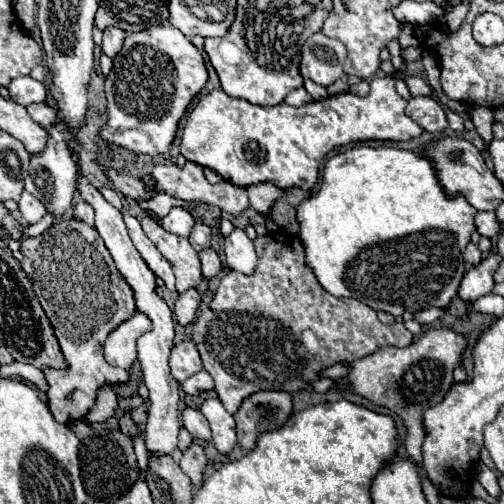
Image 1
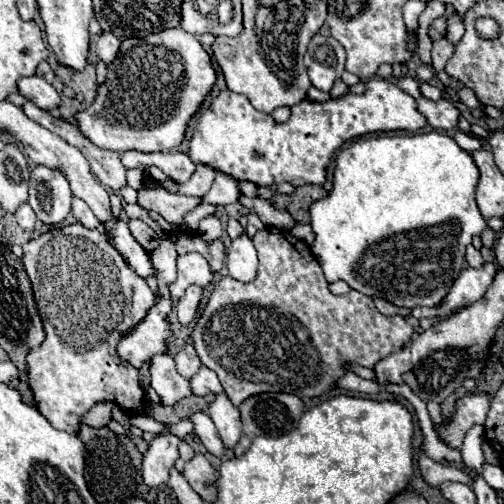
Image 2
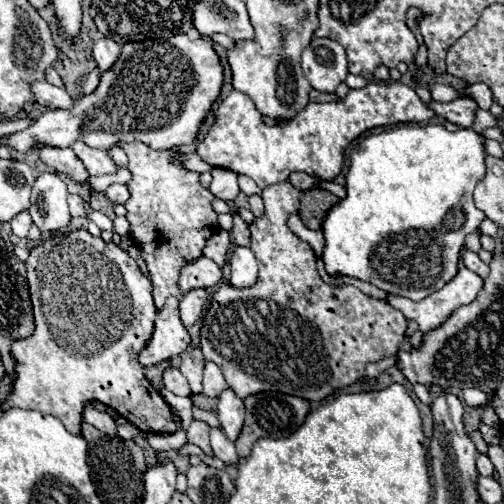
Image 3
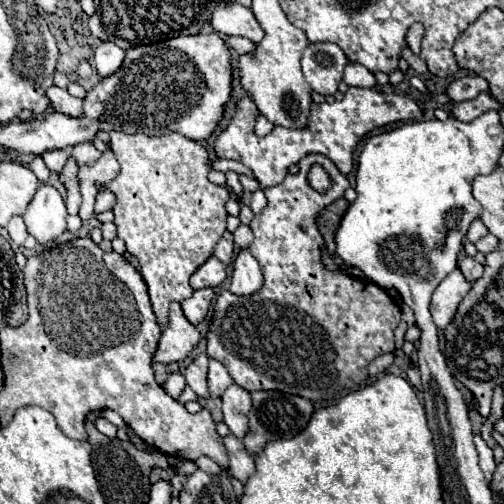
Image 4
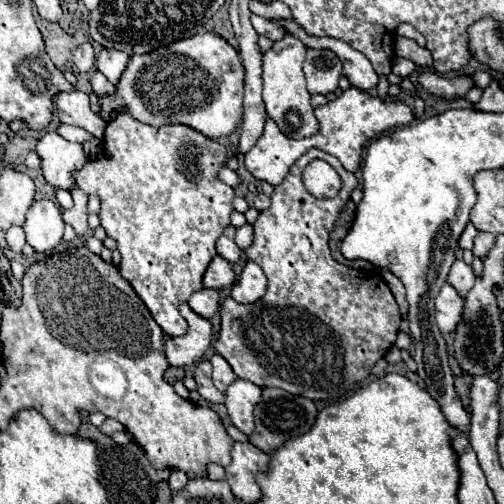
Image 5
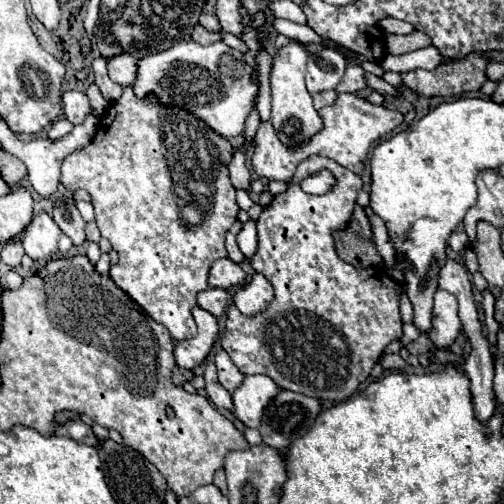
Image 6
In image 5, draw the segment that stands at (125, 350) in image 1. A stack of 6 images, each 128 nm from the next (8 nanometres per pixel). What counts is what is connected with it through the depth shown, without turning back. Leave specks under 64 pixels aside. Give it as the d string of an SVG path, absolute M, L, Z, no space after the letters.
M180 304L180 314L188 322L188 332L184 336L168 338L164 342L164 352L170 366L190 366L200 360L200 356L210 346L212 326L202 316L196 316L186 304Z

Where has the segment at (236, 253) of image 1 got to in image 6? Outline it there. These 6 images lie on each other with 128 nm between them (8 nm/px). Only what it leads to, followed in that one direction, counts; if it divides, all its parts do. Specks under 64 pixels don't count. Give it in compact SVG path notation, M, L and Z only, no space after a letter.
M254 272L252 280L248 280L248 282L234 294L234 304L236 304L236 308L238 308L242 314L252 316L252 314L256 314L256 312L262 312L262 310L268 306L268 302L272 300L272 296L274 296L274 292L272 292L270 282L268 282L262 274Z

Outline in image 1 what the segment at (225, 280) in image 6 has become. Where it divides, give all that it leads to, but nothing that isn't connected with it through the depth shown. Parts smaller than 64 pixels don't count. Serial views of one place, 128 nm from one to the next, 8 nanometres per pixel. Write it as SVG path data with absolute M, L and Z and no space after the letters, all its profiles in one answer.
M146 216L140 224L160 254L172 264L172 270L176 274L176 290L182 294L188 288L196 288L202 282L200 260L188 238L164 230L152 216Z

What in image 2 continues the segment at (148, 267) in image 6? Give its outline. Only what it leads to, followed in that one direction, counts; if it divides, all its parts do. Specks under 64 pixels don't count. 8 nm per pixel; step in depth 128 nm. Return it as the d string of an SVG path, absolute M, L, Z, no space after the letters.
M146 180L146 188L138 190L138 204L148 210L156 210L168 222L178 224L182 220L184 212L190 212L200 204L200 198L170 194L162 188L156 188L156 184L152 180Z

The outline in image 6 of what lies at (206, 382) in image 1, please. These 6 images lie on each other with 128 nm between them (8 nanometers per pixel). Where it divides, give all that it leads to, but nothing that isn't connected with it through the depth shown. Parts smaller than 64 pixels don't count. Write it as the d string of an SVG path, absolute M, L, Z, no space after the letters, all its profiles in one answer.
M220 350L220 352L216 354L214 364L216 364L216 368L218 368L218 382L220 382L228 392L234 392L234 390L240 386L240 382L244 380L244 374L234 366L234 362L230 360L230 356L228 356L224 350Z

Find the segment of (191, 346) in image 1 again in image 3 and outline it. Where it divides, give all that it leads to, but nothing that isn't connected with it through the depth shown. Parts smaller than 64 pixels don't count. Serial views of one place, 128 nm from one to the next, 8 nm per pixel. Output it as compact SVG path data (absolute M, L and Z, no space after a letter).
M190 348L184 352L182 356L182 364L180 364L180 372L186 376L190 388L194 394L202 392L202 370L204 370L204 356L200 352L200 348Z

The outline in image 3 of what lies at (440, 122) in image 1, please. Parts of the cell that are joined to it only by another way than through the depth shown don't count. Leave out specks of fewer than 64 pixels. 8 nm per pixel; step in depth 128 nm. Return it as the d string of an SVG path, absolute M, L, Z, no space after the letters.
M456 98L452 102L428 102L428 108L440 118L440 120L448 120L460 128L470 128L472 120L474 120L474 112L476 112L476 102L472 98Z

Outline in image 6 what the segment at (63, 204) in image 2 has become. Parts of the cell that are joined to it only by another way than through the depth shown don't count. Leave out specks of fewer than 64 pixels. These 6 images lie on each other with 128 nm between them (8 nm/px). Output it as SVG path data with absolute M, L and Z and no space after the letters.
M40 212L32 218L32 222L22 232L22 244L26 254L32 260L48 260L52 252L58 250L58 238L62 230L54 222L54 218L46 212Z

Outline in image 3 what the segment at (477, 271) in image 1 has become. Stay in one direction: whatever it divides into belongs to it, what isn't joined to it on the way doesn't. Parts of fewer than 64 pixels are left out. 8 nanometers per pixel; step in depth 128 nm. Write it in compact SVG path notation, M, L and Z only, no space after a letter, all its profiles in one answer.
M460 266L458 274L442 290L434 292L432 296L420 302L404 300L402 296L388 296L388 302L396 310L400 310L408 320L416 320L422 332L428 332L440 326L460 306L474 302L482 286L484 286L484 280L476 272Z

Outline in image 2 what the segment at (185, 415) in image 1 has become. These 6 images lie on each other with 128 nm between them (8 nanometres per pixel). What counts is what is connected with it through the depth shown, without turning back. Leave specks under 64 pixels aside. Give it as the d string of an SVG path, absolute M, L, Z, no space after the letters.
M196 412L192 414L192 424L194 424L194 430L192 434L200 438L200 442L206 446L206 450L214 456L222 456L224 454L224 444L216 432L216 426L214 422L204 414L204 412Z

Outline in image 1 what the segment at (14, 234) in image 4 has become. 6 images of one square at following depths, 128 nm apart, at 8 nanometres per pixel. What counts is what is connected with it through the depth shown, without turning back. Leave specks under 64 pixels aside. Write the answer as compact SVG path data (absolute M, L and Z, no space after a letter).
M26 190L22 192L22 198L20 198L18 206L20 206L20 212L22 212L22 216L24 216L24 220L26 220L28 224L40 222L42 216L46 214L44 204L42 204L34 194L30 194L30 192L26 192Z

